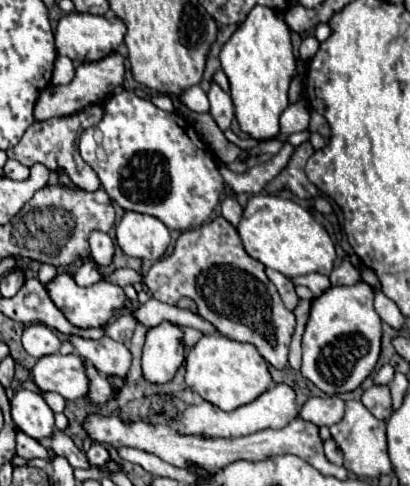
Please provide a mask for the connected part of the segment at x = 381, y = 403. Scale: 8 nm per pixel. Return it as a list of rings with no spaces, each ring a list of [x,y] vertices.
[[[373,385],[369,387],[363,397],[361,403],[381,421],[387,421],[393,407],[391,407],[391,391],[387,385]]]

